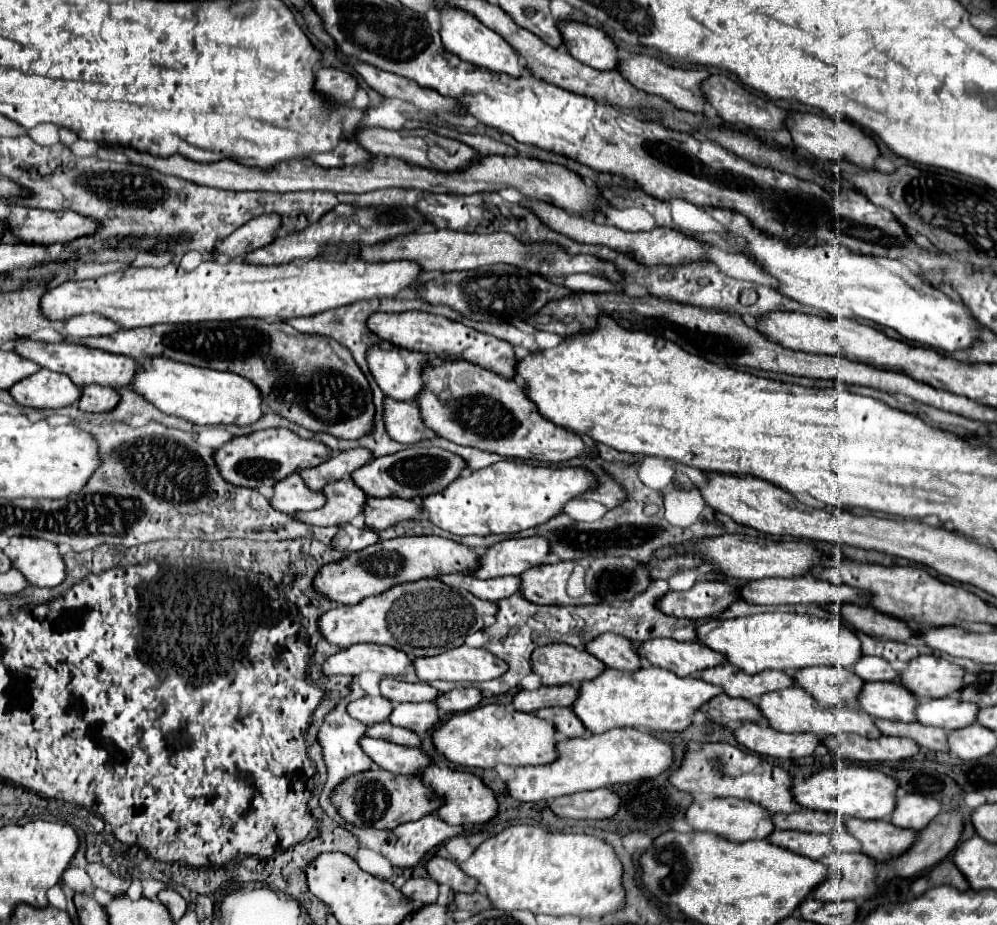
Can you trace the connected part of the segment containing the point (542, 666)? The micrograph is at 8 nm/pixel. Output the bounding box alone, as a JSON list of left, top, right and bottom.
[531,643,605,685]

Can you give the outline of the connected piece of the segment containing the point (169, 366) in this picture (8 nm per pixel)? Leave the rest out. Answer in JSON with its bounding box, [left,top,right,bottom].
[133,357,265,427]

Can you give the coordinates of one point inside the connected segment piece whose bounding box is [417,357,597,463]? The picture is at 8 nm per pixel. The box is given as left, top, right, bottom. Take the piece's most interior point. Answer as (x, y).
(464, 403)

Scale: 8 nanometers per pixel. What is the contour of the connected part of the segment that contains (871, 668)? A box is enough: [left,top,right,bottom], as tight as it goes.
[855,657,897,681]

